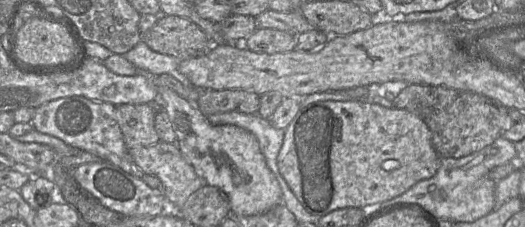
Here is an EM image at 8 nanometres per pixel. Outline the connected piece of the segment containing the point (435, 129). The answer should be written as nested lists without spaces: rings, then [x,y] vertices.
[[[409,84],[393,101],[394,108],[414,113],[429,127],[432,144],[441,158],[461,158],[480,151],[502,136],[509,109],[484,95],[455,89]]]

